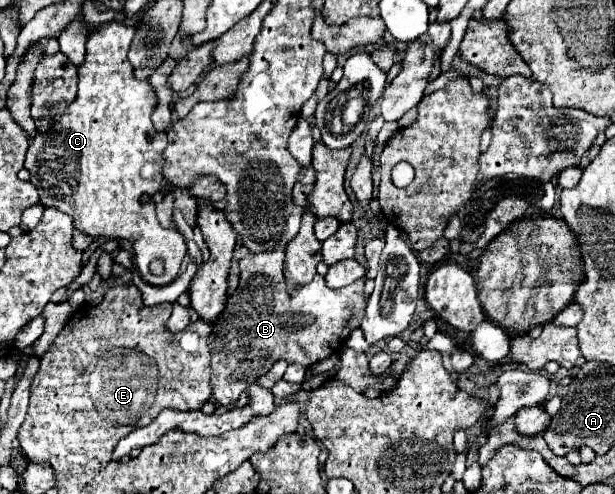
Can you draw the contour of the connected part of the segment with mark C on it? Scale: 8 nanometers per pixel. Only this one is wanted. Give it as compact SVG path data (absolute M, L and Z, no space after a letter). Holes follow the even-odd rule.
M109 22L101 24L87 40L87 56L83 66L79 68L79 92L77 100L69 104L67 112L51 126L49 132L37 134L31 140L27 150L25 168L29 170L29 182L39 190L41 204L45 208L57 208L67 212L73 218L73 224L83 234L97 238L125 238L133 244L135 266L145 282L153 286L171 284L183 266L183 258L187 254L185 238L175 232L167 230L157 222L155 216L155 202L153 194L161 188L161 164L163 164L163 150L167 146L167 134L157 132L151 122L153 108L157 104L155 92L149 80L141 82L133 74L133 66L127 60L127 52L133 40L135 28ZM153 260L163 260L165 270L161 276L151 274L149 264Z

